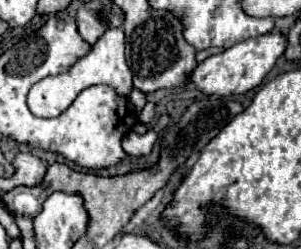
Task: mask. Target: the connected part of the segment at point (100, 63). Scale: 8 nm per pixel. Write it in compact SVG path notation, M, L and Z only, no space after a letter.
M109 29L93 45L91 53L87 57L81 57L67 73L61 73L55 77L45 77L43 81L39 81L31 87L31 91L29 91L31 113L37 117L57 117L73 103L73 99L79 95L79 91L83 91L85 87L91 87L91 85L99 85L99 83L105 83L105 85L113 87L119 95L129 97L129 93L133 91L133 81L131 81L131 69L127 67L123 49L125 49L123 29Z

